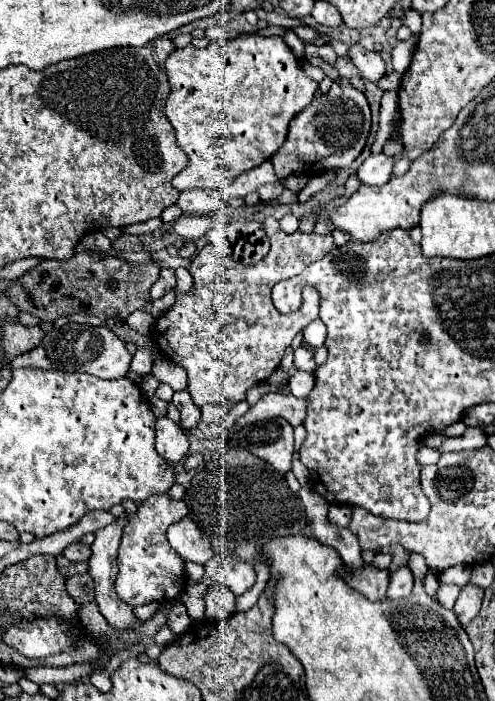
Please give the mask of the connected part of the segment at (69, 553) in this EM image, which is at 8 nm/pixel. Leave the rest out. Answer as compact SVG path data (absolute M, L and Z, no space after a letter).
M73 542L63 550L63 556L71 562L85 562L91 556L91 548L85 546L83 542Z

